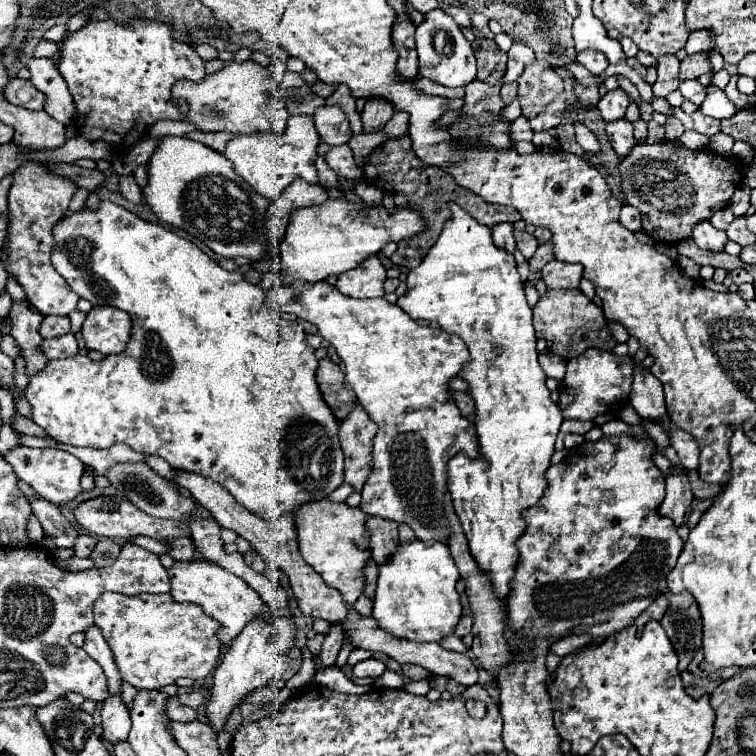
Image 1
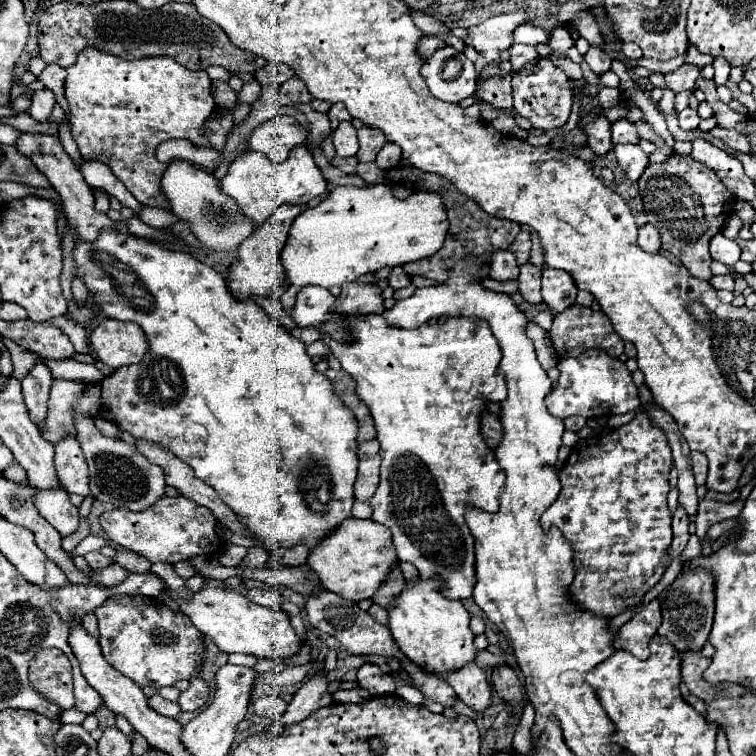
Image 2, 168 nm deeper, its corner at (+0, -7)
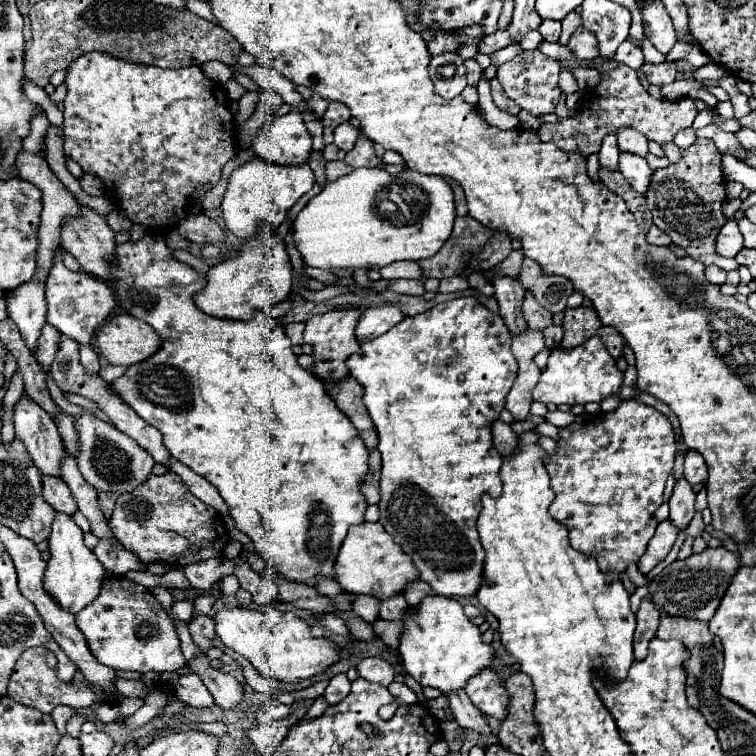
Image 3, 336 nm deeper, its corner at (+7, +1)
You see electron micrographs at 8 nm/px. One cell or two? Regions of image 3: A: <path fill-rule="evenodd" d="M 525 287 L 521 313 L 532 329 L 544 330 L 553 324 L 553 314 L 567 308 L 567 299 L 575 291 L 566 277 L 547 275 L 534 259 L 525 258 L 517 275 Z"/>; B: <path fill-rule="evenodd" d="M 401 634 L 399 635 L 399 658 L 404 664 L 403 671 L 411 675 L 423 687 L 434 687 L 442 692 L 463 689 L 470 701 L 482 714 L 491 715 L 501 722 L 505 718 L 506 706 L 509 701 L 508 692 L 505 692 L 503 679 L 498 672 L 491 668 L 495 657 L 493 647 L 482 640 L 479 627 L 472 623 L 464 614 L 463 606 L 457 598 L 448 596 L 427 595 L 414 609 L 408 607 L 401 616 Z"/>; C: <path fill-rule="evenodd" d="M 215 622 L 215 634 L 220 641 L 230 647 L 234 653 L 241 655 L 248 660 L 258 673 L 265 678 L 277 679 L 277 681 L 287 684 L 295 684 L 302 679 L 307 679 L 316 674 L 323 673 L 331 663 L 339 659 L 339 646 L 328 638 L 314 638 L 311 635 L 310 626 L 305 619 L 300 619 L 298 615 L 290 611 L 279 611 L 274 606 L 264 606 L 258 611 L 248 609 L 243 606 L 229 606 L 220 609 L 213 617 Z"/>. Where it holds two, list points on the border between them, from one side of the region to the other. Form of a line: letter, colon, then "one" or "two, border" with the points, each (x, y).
A: two, border (526, 289), (531, 292), (539, 304), (553, 313)
B: two, border (490, 668), (481, 668), (467, 680), (463, 688)
C: one

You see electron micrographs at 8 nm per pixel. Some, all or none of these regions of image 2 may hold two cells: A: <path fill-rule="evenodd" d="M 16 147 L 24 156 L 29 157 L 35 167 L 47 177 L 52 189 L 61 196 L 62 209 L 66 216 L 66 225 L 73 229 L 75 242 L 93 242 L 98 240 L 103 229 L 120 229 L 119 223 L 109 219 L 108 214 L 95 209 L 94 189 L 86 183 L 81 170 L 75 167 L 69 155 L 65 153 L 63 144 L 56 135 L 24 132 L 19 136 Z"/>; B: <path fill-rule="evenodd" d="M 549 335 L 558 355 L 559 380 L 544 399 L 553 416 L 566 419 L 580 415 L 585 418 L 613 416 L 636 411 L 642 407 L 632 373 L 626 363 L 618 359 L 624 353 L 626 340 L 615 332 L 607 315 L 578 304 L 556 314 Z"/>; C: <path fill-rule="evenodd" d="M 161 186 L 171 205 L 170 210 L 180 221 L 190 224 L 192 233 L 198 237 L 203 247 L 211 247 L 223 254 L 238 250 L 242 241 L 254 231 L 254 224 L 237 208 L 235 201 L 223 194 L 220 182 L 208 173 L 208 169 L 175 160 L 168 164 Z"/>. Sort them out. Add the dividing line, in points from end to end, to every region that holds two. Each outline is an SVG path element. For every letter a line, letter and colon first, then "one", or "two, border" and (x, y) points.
A: one
B: two, border (617, 358), (602, 348), (591, 348), (576, 356), (561, 357), (559, 359)
C: one

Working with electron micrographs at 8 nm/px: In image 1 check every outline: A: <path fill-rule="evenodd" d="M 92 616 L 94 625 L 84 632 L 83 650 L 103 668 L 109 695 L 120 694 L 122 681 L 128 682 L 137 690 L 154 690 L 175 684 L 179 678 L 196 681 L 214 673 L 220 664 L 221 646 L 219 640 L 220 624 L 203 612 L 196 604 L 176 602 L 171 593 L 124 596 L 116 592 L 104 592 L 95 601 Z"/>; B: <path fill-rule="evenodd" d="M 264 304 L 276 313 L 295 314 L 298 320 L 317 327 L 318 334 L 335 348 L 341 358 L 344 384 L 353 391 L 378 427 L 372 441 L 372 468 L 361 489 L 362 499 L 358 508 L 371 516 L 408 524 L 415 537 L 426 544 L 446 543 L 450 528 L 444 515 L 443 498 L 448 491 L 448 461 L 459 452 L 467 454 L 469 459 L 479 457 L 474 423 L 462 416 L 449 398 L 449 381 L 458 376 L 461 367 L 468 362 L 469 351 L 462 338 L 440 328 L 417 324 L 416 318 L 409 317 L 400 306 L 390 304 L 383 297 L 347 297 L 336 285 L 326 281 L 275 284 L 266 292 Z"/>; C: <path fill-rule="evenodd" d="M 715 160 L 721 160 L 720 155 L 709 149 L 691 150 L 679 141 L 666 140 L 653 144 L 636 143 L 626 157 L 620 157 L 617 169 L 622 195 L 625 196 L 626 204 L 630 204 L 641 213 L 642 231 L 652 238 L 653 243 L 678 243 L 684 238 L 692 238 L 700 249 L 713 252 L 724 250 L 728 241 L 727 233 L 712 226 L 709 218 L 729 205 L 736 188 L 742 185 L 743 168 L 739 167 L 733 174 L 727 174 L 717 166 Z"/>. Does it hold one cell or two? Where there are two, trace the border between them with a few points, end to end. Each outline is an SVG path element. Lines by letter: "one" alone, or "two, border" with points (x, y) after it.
A: two, border (94, 625), (99, 628), (102, 637), (110, 648), (119, 677), (122, 680)
B: one
C: two, border (708, 221), (701, 220), (690, 231), (690, 237)

